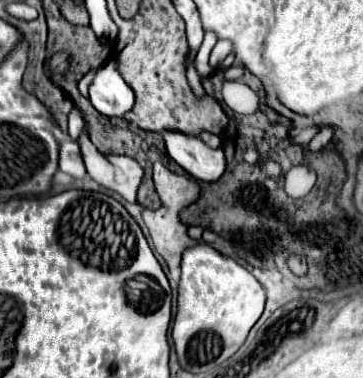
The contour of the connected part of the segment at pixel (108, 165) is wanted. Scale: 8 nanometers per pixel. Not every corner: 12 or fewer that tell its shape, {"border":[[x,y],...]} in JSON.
{"border":[[88,127],[78,145],[96,183],[136,201],[142,169],[134,159],[100,157]]}

